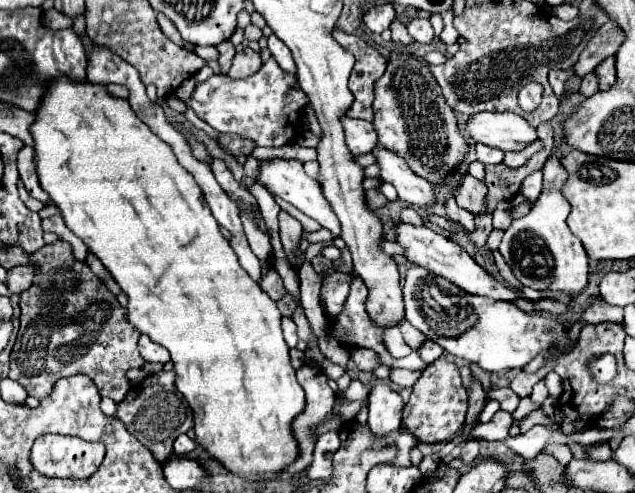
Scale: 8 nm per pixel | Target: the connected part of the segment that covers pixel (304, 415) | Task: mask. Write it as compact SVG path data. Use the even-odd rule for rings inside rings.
M302 365L296 371L296 375L298 375L298 383L306 391L306 407L292 421L292 433L294 433L294 439L298 441L300 455L296 457L296 465L292 463L290 467L286 467L286 471L282 471L284 477L292 473L300 473L310 465L312 451L314 451L314 439L310 439L308 429L320 423L320 419L324 419L332 411L334 399L336 399L334 391L328 387L328 377L324 375L320 367L316 369L312 365Z

